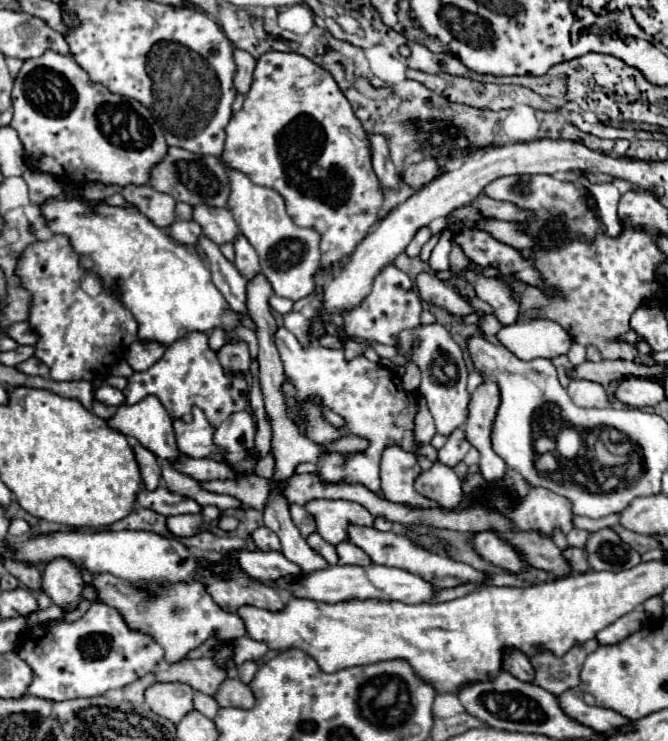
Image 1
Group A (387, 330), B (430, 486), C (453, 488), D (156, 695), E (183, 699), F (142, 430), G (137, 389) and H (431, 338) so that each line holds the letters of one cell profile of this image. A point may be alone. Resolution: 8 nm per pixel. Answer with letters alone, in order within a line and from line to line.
A
B C
D E
F
G
H

